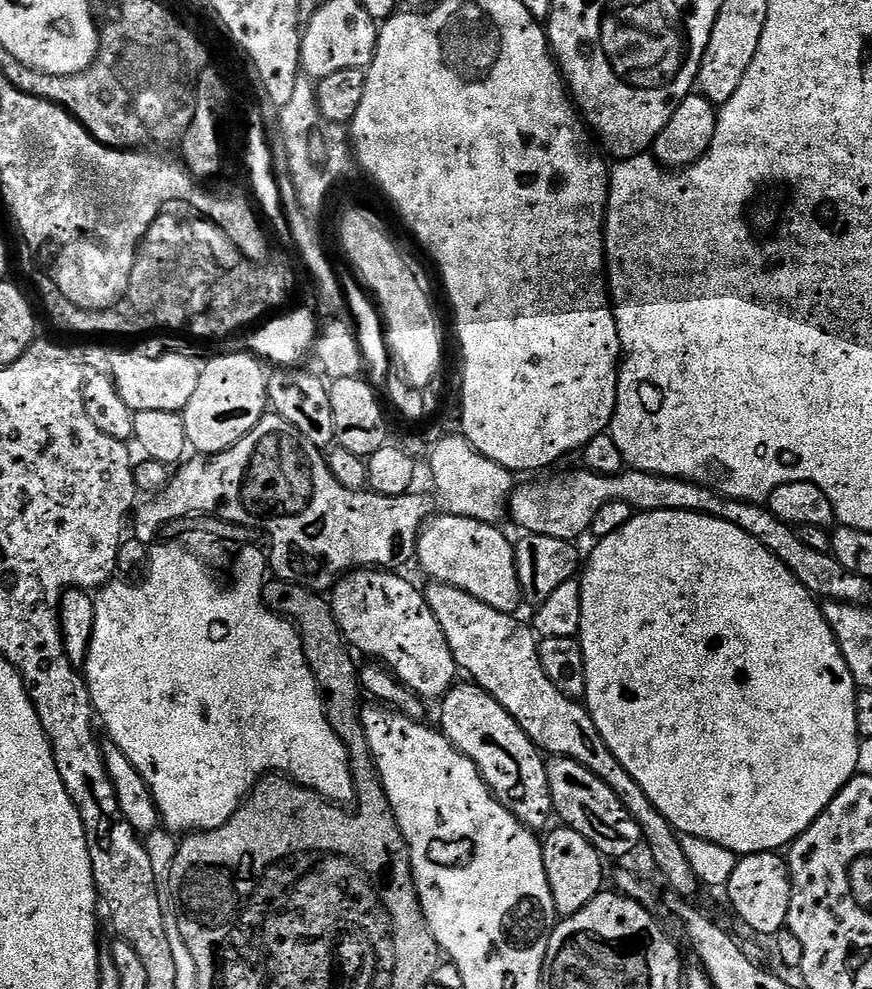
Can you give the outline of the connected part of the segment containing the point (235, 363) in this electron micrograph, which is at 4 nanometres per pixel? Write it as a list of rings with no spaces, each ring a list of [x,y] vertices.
[[[244,350],[216,356],[201,367],[198,390],[194,390],[184,416],[189,445],[197,453],[211,454],[234,446],[266,415],[268,376],[263,367],[259,359]]]

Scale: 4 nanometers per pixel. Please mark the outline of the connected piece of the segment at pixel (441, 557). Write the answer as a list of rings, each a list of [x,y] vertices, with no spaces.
[[[436,514],[420,529],[416,543],[415,559],[429,581],[449,584],[474,598],[494,606],[494,610],[509,614],[519,613],[522,608],[516,549],[513,541],[507,540],[494,524],[478,522],[474,518]]]

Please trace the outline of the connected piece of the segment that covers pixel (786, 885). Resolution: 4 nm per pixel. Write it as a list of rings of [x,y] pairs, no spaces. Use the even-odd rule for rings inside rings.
[[[755,852],[739,857],[734,866],[734,874],[730,874],[726,892],[733,910],[740,915],[741,922],[750,931],[772,938],[786,927],[790,914],[792,879],[788,873],[788,861],[783,855],[776,852]]]

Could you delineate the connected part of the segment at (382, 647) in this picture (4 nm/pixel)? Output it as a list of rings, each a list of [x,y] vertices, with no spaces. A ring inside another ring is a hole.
[[[361,568],[345,572],[330,590],[332,613],[344,639],[357,653],[365,652],[366,655],[381,660],[379,663],[405,688],[416,692],[425,701],[436,702],[457,683],[456,659],[446,642],[446,634],[442,634],[442,626],[438,626],[438,618],[434,618],[434,610],[430,610],[427,595],[421,589],[419,592],[406,577],[400,575],[404,574],[379,568]]]

